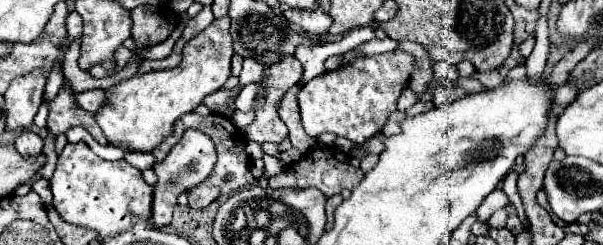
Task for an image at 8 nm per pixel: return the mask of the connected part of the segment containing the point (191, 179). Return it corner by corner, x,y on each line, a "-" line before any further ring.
186,128
182,140
166,154
166,158
152,166
154,174
158,176
158,182
154,186
154,200
152,200
152,218
150,218
152,226
164,228
164,226
170,224
172,210
176,206
178,194
188,192
190,188
198,186
202,180
206,180
206,176
210,176
210,172
214,170
216,160
218,158
216,158
214,142
206,134
202,134
194,128

